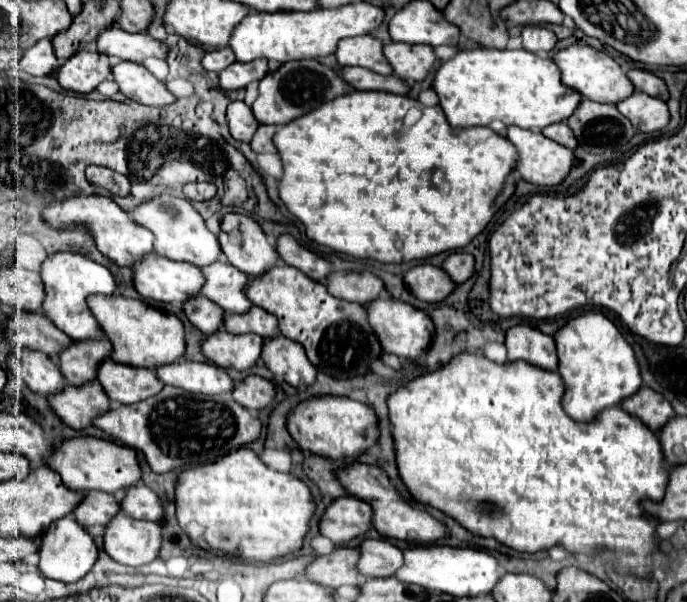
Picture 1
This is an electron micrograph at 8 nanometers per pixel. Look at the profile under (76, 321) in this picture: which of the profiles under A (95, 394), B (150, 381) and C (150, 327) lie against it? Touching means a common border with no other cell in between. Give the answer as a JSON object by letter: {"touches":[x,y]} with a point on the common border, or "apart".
{"A":"apart","B":"apart","C":{"touches":[93,313]}}

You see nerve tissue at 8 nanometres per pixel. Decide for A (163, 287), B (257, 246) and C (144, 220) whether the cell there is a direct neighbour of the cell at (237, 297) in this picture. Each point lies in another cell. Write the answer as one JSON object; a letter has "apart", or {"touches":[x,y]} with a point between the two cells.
{"A":{"touches":[204,280]},"B":{"touches":[237,268]},"C":{"touches":[213,263]}}

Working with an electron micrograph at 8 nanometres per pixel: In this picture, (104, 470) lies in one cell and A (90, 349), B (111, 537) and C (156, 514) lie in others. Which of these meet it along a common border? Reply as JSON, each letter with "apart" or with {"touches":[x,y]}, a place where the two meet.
{"A":"apart","B":"apart","C":{"touches":[130,487]}}

